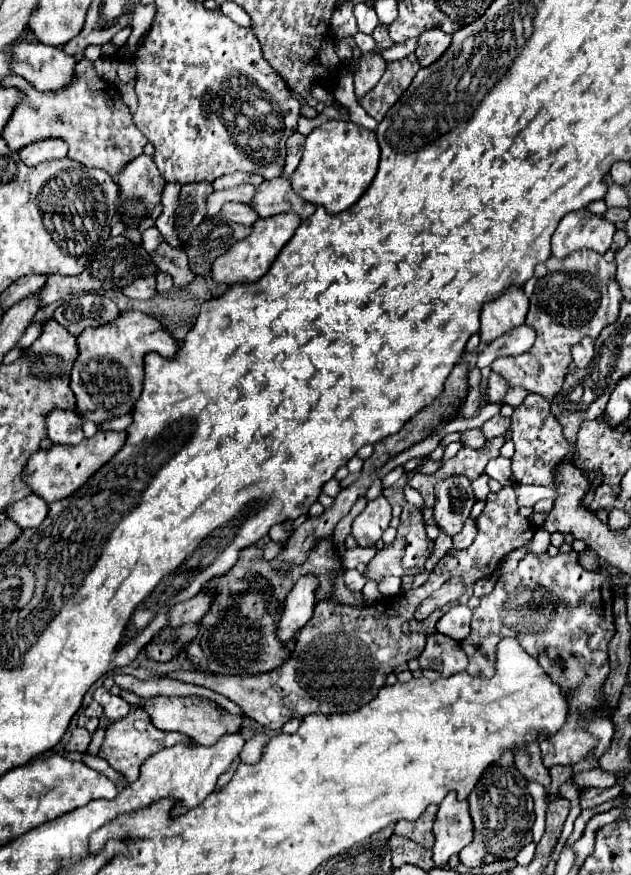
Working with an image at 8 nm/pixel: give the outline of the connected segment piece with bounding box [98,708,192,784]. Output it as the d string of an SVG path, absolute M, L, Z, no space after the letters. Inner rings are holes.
M136 708L136 710L130 712L124 720L112 722L112 724L106 728L106 736L104 736L104 740L102 740L102 746L100 746L100 750L98 750L98 756L100 756L100 758L106 758L108 764L110 764L114 770L118 770L118 772L124 776L124 780L126 780L128 784L132 784L132 782L138 778L140 766L142 766L142 762L144 762L148 756L156 754L156 752L162 750L164 746L174 746L174 744L178 744L178 742L192 742L192 740L188 740L188 736L180 736L180 734L176 734L176 732L170 732L170 734L168 734L168 732L160 732L160 730L152 728L152 724L148 724L148 716L144 716L144 712L140 712L140 710Z

